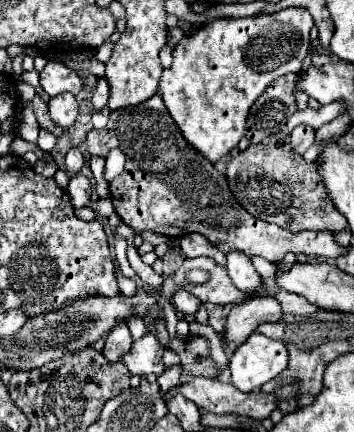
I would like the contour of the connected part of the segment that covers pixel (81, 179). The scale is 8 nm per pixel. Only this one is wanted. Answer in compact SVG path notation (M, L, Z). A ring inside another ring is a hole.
M84 174L72 176L66 192L70 194L70 200L72 200L72 204L76 208L90 204L90 182L88 182L88 178Z

